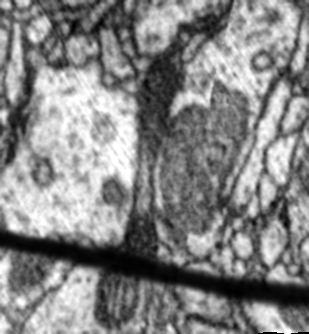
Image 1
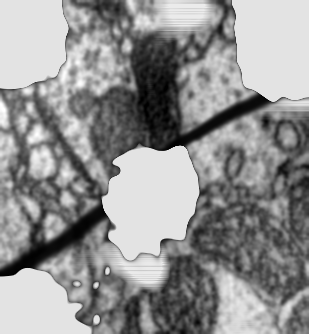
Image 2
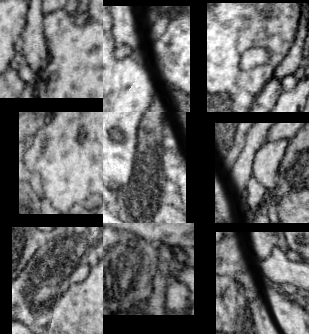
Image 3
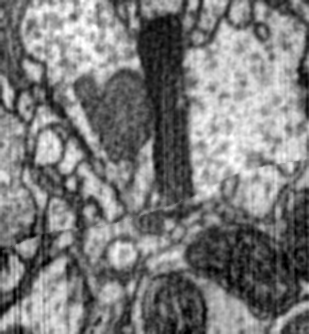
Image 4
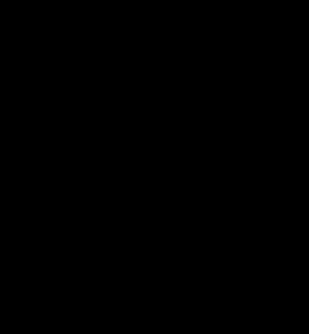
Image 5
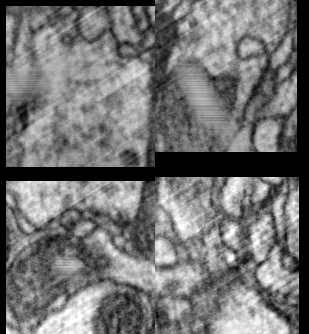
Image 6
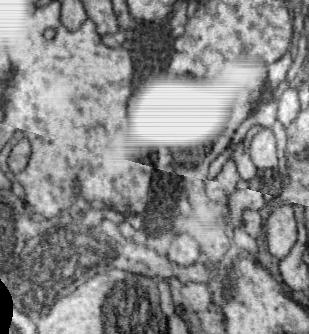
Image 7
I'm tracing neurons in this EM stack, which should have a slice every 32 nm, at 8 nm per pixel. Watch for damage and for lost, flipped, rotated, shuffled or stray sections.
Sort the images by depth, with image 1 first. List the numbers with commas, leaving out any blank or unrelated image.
1, 3, 6, 7, 4, 2

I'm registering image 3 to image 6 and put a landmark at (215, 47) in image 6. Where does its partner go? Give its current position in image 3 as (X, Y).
(212, 62)

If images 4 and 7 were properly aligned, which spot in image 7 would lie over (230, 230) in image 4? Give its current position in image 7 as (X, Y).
(75, 229)

